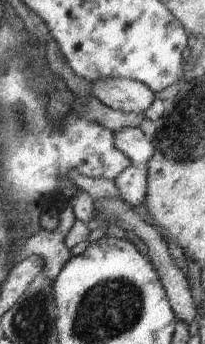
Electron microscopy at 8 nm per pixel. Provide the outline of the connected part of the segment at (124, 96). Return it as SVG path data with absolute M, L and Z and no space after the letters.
M118 77L98 79L90 85L90 89L92 96L110 109L136 115L145 114L156 97L143 83Z

